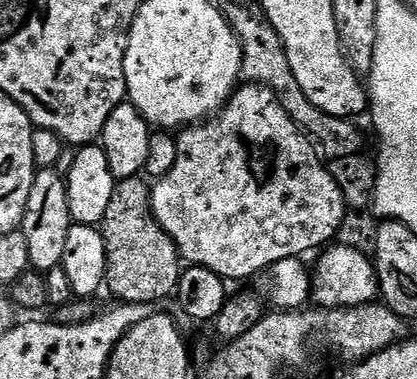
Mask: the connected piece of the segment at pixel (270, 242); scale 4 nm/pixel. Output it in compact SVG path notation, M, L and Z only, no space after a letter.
M249 83L239 84L233 95L230 96L230 100L218 110L216 115L201 123L185 126L177 134L176 140L178 143L176 167L172 167L172 171L168 171L168 175L159 177L153 182L150 198L160 227L164 227L166 234L178 246L183 262L204 267L231 282L233 282L232 280L242 281L245 277L256 276L261 269L269 270L282 260L290 257L301 258L305 255L304 253L310 253L313 249L321 250L323 247L329 246L334 241L332 240L334 232L338 228L340 228L339 230L343 228L348 210L346 197L342 193L341 187L338 186L338 181L328 168L327 162L320 156L315 142L289 118L276 95L268 87Z

